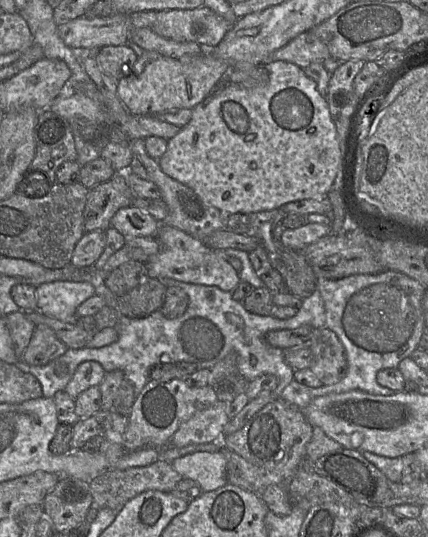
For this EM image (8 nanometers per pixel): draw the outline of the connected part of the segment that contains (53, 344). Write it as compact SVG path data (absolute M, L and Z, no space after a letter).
M37 325L22 361L33 366L46 365L63 355L68 347L46 325Z

